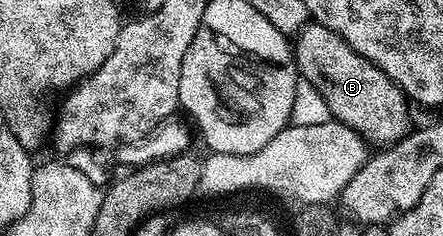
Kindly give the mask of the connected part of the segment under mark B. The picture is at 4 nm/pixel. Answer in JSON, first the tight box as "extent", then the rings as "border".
{"extent":[293,20,412,148],"border":[[[311,20],[307,25],[294,35],[293,53],[295,55],[295,69],[299,78],[309,80],[325,96],[329,104],[329,112],[334,121],[345,124],[351,130],[359,133],[364,142],[375,148],[391,146],[399,142],[412,129],[411,114],[407,111],[409,99],[387,75],[382,74],[369,60],[365,60],[341,36],[337,36],[329,28],[325,28],[320,22]]]}

